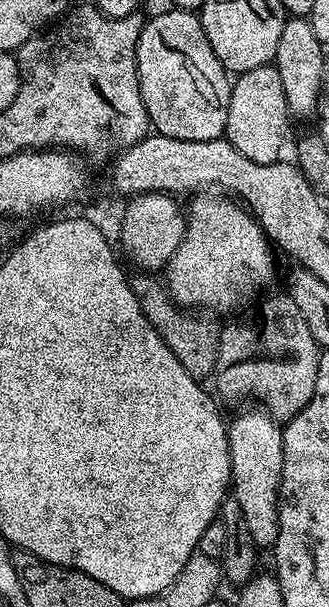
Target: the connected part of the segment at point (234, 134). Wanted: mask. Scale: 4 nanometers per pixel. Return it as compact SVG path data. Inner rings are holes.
M275 65L241 71L235 76L232 83L232 92L228 102L228 120L224 135L229 143L242 153L242 157L250 157L250 161L258 161L258 165L270 165L281 158L280 150L288 139L288 119L290 112L286 101L286 89L282 89L282 77L278 77Z

